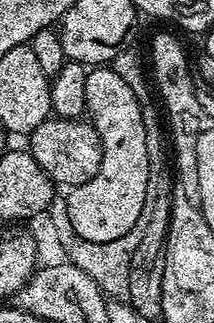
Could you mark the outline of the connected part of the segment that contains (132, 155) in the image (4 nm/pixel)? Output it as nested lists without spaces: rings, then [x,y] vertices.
[[[95,66],[90,69],[85,78],[85,98],[83,99],[86,115],[89,122],[97,130],[103,142],[103,158],[101,160],[101,170],[89,178],[89,182],[74,185],[71,192],[65,197],[69,222],[73,230],[82,240],[104,244],[113,242],[129,230],[141,218],[141,210],[145,206],[146,191],[149,188],[149,178],[151,177],[151,163],[149,162],[149,131],[147,132],[147,120],[143,117],[144,105],[133,94],[129,82],[121,78],[121,74],[115,72],[111,66]]]

